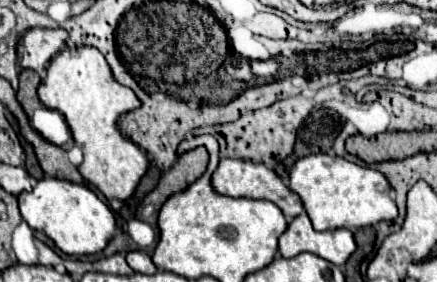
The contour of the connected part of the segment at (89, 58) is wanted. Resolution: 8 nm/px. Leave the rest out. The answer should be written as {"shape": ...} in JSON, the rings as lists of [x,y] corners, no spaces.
{"shape":[[[88,46],[62,50],[46,68],[46,76],[38,86],[38,96],[44,106],[58,110],[66,118],[74,144],[82,148],[84,160],[78,166],[78,172],[108,200],[130,198],[148,168],[148,158],[134,142],[122,138],[116,122],[124,112],[138,108],[140,100],[130,88],[120,86],[112,78],[106,58],[96,48]]]}

